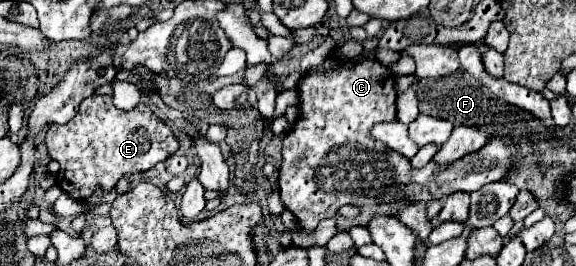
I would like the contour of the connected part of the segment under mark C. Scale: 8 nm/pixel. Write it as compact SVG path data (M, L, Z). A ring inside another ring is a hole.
M370 59L360 63L334 61L336 71L324 75L320 73L322 67L314 67L298 83L300 119L282 145L280 197L304 231L310 233L318 221L326 217L336 219L338 231L368 225L372 215L396 215L402 203L442 199L454 191L478 191L486 183L500 181L510 169L518 151L510 145L510 139L498 139L496 135L480 151L450 167L438 169L434 163L428 163L422 169L412 169L408 159L370 135L374 123L392 121L396 117L394 73ZM342 205L358 207L360 215L354 219L340 215L338 209Z

